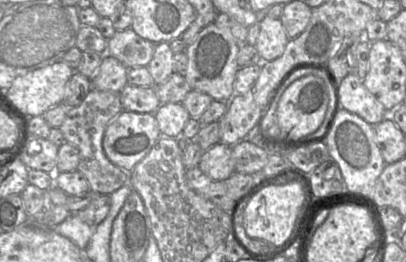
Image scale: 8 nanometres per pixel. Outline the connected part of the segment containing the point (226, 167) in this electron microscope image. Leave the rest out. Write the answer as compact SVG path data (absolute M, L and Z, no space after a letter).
M223 143L215 144L204 151L198 167L210 179L225 181L235 172L232 146Z

